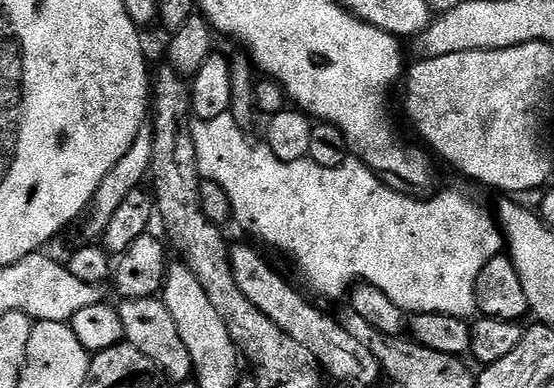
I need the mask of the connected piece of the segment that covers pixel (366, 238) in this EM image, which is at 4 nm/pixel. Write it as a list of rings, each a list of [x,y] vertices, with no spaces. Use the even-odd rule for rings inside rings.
[[[229,113],[216,115],[216,119],[208,119],[207,121],[195,120],[192,128],[196,143],[196,155],[198,156],[199,174],[207,181],[220,183],[220,187],[224,187],[224,191],[228,191],[228,199],[232,199],[233,220],[239,221],[252,236],[259,237],[264,244],[271,245],[272,248],[279,249],[280,252],[294,257],[295,267],[302,272],[303,279],[320,296],[345,298],[351,286],[355,283],[365,283],[384,291],[384,295],[388,295],[388,299],[392,299],[392,303],[396,303],[398,308],[407,314],[443,313],[444,315],[469,318],[470,312],[473,314],[477,310],[476,279],[480,275],[480,271],[484,271],[484,263],[488,263],[488,259],[497,257],[503,252],[504,238],[497,220],[491,214],[489,217],[472,198],[465,197],[464,194],[457,193],[454,189],[448,190],[447,193],[435,192],[433,195],[426,195],[421,199],[409,193],[401,193],[388,187],[369,167],[357,159],[347,159],[344,164],[335,169],[325,169],[309,159],[296,163],[284,163],[280,159],[276,159],[276,155],[272,155],[272,151],[265,143],[258,142],[257,145],[256,142],[249,141],[246,138],[249,137],[247,130],[241,129],[236,122],[230,120]]]

